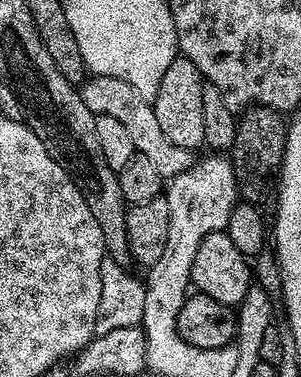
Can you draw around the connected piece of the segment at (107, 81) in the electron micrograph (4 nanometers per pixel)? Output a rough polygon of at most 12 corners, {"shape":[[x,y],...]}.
{"shape":[[94,76],[80,93],[91,112],[124,124],[135,151],[163,180],[192,168],[172,144],[151,99],[132,84]]}

